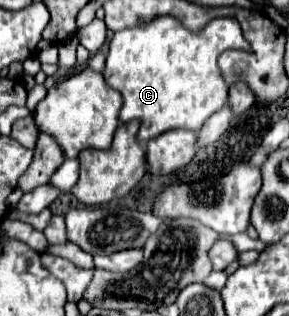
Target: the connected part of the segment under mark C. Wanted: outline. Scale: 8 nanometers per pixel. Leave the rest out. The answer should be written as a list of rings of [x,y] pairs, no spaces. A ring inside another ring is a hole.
[[[156,17],[146,25],[134,27],[134,29],[122,29],[114,33],[110,41],[110,51],[106,57],[106,69],[104,79],[110,87],[118,89],[124,97],[124,107],[120,111],[120,121],[132,121],[140,119],[142,127],[138,131],[138,139],[142,143],[158,137],[164,131],[170,129],[192,129],[198,131],[204,121],[222,109],[228,101],[228,83],[224,81],[224,75],[218,67],[218,57],[226,49],[246,49],[246,39],[242,37],[240,23],[234,17],[222,17],[210,21],[202,31],[192,33],[186,29],[176,17]]]

